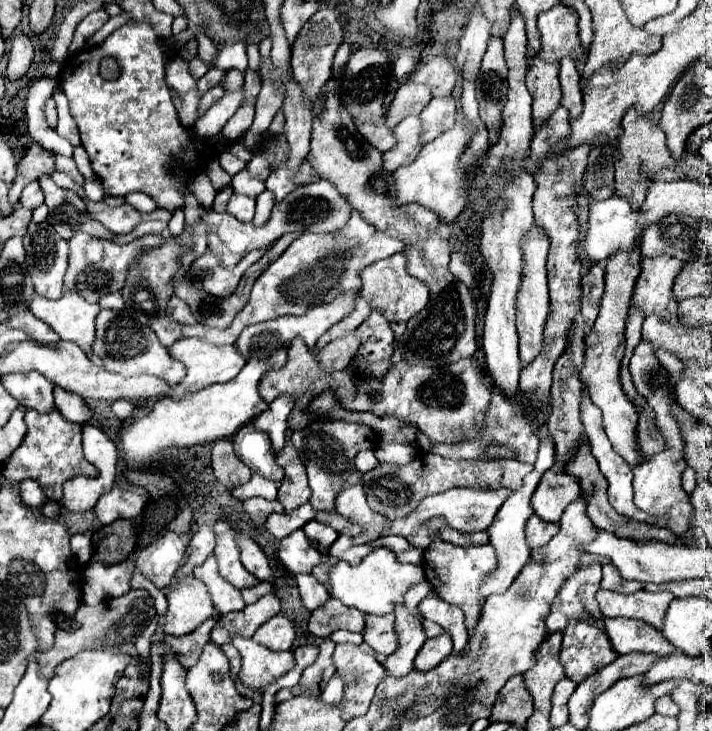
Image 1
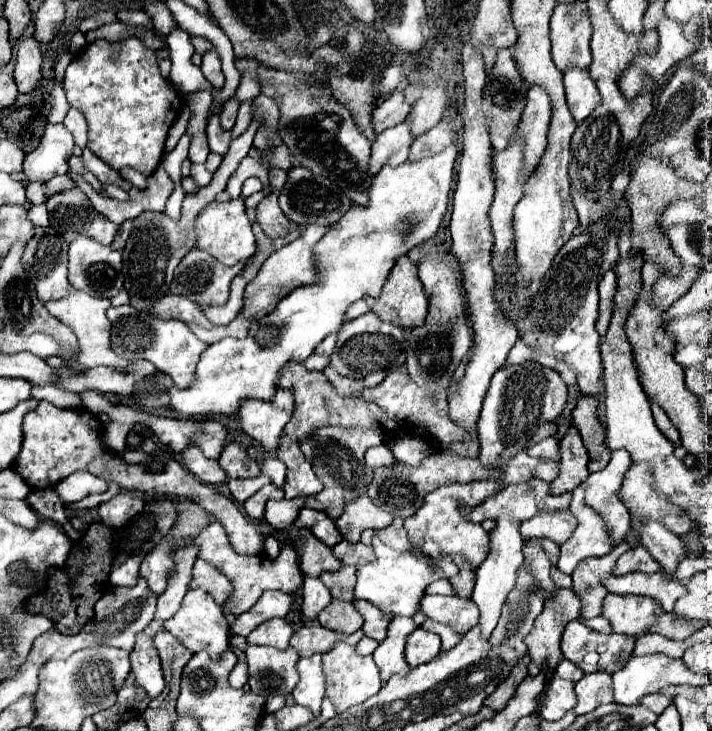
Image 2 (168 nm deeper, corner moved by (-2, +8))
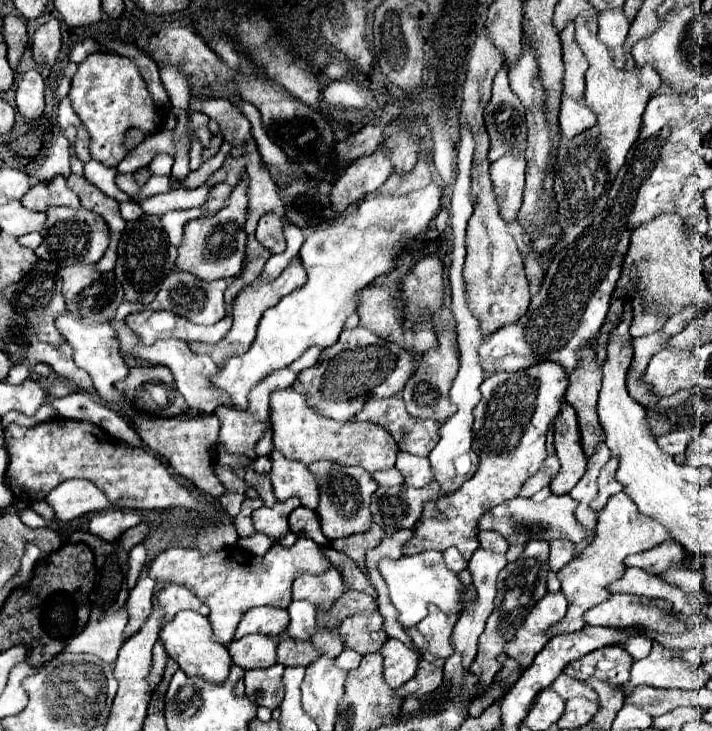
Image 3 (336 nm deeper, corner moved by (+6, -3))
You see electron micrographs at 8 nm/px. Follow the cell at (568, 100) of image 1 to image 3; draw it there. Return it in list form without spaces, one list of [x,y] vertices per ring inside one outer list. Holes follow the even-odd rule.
[[[562,95],[562,105],[560,105],[560,131],[566,139],[576,137],[578,133],[584,133],[596,123],[596,115],[582,103],[568,99]]]

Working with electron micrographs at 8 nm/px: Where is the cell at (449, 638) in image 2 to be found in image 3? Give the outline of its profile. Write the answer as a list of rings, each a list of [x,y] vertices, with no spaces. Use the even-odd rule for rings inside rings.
[[[420,661],[420,667],[416,671],[416,677],[406,681],[396,693],[402,697],[402,701],[406,697],[424,697],[428,693],[432,693],[434,689],[438,689],[442,685],[442,669],[434,667],[428,661]]]

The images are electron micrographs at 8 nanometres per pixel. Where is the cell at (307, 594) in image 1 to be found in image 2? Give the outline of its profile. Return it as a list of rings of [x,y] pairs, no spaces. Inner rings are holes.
[[[304,576],[304,586],[302,586],[302,612],[308,618],[316,618],[322,608],[326,608],[332,600],[330,590],[320,582],[320,578]]]

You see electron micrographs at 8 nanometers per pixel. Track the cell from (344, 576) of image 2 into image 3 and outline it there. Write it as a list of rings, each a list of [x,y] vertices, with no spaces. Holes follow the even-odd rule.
[[[344,591],[344,595],[338,599],[338,603],[332,605],[330,611],[318,613],[318,627],[336,627],[340,625],[346,617],[356,615],[356,613],[372,613],[376,611],[376,599],[360,593],[360,591]]]

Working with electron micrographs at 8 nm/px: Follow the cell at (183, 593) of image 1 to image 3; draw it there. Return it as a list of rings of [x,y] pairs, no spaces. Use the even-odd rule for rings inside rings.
[[[180,611],[164,629],[160,631],[160,639],[164,639],[164,647],[168,655],[186,671],[190,677],[200,677],[210,683],[224,683],[230,673],[230,655],[228,649],[216,641],[212,641],[212,627],[208,617],[196,611]]]

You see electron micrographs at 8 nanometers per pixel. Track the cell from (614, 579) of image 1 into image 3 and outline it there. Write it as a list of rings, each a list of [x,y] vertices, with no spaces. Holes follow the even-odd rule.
[[[670,539],[670,541],[660,543],[658,547],[648,549],[648,551],[630,555],[624,563],[628,567],[642,567],[642,569],[646,569],[650,573],[664,573],[672,565],[684,567],[684,559],[686,557],[688,557],[686,549],[680,543],[676,543],[674,539]]]

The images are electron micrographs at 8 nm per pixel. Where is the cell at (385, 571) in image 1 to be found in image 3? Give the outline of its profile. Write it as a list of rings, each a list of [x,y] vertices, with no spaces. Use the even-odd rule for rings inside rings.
[[[422,551],[412,557],[402,559],[382,559],[378,565],[384,581],[390,589],[390,599],[394,607],[400,611],[400,623],[404,627],[414,627],[418,621],[422,621],[428,615],[428,607],[436,605],[444,613],[464,613],[472,605],[472,599],[466,599],[468,589],[460,583],[460,579],[446,567],[444,557],[440,551]]]

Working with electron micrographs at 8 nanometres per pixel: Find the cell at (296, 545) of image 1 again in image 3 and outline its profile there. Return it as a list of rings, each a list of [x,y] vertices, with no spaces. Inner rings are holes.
[[[336,569],[324,575],[302,575],[292,585],[292,599],[310,601],[318,611],[328,611],[342,593],[344,583]]]

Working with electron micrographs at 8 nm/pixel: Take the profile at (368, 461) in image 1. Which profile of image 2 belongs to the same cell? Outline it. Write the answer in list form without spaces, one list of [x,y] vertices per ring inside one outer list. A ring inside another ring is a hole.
[[[380,444],[380,446],[370,448],[370,450],[366,452],[366,464],[368,464],[370,468],[388,466],[388,464],[394,464],[394,456],[392,456],[392,452],[390,452],[384,444]]]

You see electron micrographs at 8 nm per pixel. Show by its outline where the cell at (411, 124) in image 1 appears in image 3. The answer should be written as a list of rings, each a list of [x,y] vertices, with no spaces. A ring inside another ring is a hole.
[[[382,149],[376,153],[358,159],[346,171],[336,179],[332,193],[330,193],[330,205],[334,211],[344,211],[348,203],[354,203],[356,199],[364,197],[366,193],[376,191],[392,173],[392,163],[384,155]]]

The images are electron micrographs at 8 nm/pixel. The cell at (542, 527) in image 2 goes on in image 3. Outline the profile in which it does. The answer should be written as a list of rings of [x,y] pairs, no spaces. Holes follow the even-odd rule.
[[[550,541],[550,569],[558,573],[576,557],[574,543],[568,541]]]

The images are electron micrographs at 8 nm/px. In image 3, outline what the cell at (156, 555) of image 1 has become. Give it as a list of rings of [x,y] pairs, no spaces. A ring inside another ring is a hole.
[[[142,575],[136,587],[130,591],[130,597],[126,601],[126,611],[128,611],[128,625],[124,629],[126,639],[136,635],[144,627],[144,621],[150,617],[154,589],[156,589],[156,581],[150,579],[148,575]]]

